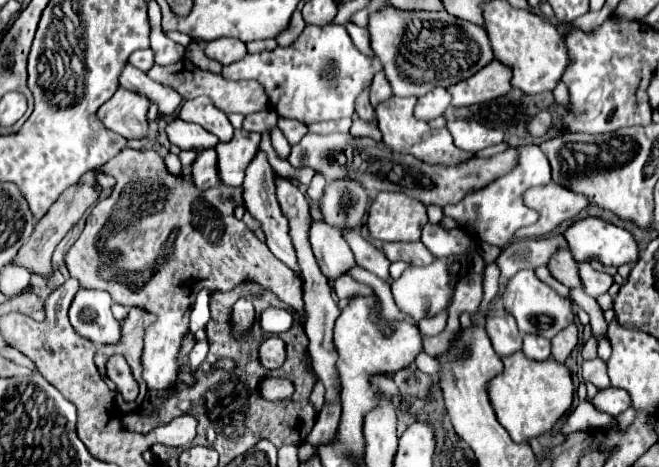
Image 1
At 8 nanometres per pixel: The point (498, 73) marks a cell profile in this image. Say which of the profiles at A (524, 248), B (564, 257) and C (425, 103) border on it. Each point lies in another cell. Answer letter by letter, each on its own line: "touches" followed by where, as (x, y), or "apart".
A: apart
B: apart
C: touches (450, 96)

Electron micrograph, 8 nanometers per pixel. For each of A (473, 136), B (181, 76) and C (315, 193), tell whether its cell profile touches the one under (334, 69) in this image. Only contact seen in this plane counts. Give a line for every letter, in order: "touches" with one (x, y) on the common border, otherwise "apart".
A: apart
B: touches (252, 81)
C: apart

